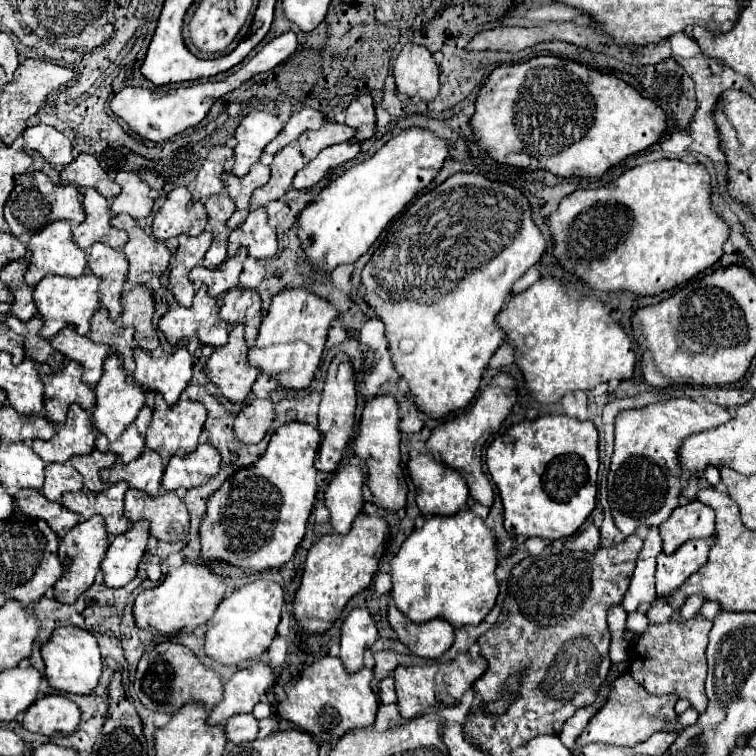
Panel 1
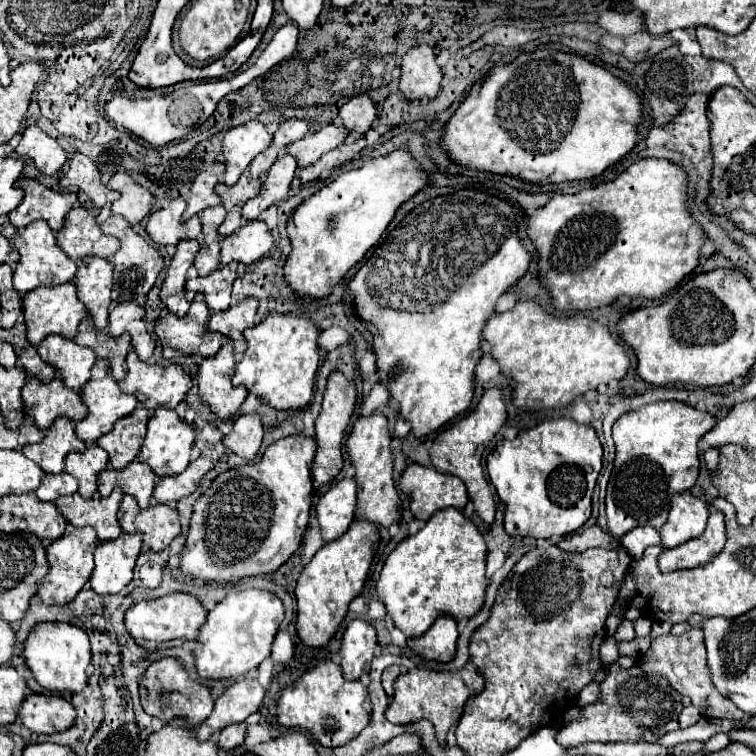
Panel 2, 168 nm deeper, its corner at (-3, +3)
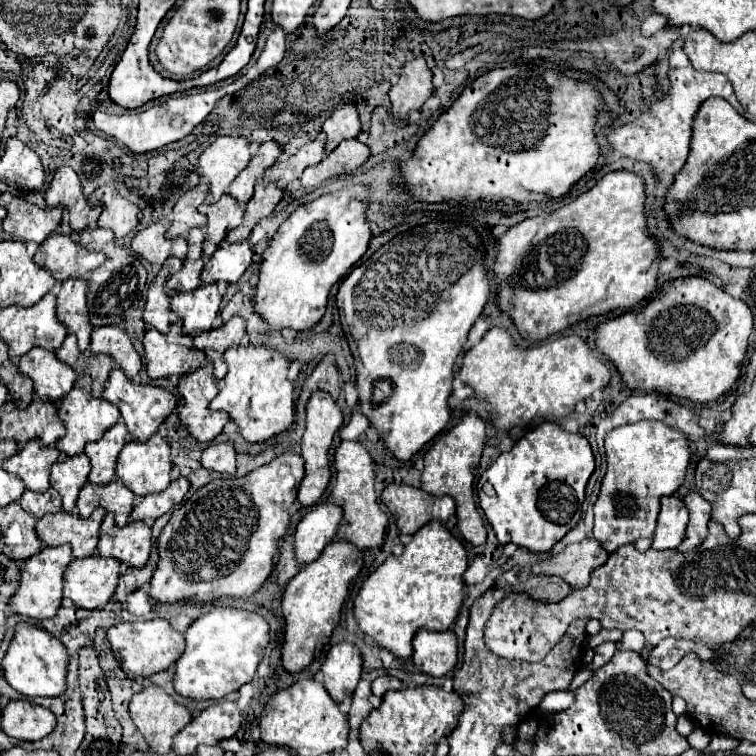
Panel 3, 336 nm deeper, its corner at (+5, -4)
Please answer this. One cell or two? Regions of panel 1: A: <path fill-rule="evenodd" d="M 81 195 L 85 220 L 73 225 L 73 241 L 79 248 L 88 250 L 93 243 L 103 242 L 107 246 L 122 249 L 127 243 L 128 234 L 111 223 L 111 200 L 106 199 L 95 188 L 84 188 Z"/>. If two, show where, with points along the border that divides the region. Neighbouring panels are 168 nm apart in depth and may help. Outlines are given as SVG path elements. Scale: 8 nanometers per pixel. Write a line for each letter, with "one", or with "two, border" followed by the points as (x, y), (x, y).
A: one

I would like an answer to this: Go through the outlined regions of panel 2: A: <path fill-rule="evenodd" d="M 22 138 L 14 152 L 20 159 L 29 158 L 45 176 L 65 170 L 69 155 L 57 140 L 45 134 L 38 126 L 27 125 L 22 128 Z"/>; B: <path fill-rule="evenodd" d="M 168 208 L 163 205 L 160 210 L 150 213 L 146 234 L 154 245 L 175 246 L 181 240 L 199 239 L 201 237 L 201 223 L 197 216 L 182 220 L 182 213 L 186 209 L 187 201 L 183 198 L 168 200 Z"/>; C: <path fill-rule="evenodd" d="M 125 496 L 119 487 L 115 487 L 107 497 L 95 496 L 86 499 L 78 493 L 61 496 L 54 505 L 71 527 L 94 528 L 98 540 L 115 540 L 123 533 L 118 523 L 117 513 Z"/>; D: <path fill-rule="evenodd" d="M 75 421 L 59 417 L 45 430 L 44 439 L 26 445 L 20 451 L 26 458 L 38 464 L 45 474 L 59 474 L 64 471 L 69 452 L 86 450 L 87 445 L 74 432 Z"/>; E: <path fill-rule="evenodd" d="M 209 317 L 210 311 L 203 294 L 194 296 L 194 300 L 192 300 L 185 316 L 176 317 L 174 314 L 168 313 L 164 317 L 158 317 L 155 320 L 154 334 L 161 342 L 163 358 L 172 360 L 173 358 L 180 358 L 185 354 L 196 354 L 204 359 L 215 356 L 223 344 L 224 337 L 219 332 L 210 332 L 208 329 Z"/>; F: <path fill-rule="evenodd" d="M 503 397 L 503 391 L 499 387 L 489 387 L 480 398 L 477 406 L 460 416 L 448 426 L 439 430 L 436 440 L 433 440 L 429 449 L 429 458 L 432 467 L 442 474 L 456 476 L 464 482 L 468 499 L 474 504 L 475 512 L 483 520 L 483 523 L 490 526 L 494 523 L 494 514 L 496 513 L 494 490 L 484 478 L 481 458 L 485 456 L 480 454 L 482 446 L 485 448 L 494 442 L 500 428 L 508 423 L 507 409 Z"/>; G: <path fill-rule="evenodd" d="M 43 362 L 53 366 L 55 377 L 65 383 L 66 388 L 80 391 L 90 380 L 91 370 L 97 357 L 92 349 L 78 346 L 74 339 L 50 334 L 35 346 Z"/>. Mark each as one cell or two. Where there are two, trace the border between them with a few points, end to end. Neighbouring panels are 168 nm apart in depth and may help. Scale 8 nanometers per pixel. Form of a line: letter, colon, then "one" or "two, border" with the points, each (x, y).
A: one
B: one
C: one
D: one
E: one
F: one
G: one

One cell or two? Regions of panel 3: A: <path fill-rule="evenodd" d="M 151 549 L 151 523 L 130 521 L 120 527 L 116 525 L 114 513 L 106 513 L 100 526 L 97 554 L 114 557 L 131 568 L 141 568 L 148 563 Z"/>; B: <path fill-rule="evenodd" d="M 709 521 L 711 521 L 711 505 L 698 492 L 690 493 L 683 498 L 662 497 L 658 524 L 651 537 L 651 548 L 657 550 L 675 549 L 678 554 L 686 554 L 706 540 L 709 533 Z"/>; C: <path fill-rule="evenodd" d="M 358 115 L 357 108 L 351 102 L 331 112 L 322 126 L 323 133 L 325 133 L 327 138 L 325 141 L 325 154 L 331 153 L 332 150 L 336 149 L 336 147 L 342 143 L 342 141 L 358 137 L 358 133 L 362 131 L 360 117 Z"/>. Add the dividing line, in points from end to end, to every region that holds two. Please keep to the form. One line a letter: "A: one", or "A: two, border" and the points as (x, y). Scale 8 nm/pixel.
A: one
B: two, border (683, 498), (683, 503), (688, 512), (688, 520), (685, 535), (676, 549)
C: one

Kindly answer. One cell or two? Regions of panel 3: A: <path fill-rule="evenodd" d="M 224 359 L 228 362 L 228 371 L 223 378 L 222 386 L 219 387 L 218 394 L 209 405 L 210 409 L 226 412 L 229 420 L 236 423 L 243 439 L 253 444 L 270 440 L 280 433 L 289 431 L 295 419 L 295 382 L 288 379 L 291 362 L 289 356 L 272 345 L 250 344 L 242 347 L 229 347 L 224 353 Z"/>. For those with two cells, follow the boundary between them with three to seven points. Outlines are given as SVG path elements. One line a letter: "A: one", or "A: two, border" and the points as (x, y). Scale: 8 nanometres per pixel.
A: one

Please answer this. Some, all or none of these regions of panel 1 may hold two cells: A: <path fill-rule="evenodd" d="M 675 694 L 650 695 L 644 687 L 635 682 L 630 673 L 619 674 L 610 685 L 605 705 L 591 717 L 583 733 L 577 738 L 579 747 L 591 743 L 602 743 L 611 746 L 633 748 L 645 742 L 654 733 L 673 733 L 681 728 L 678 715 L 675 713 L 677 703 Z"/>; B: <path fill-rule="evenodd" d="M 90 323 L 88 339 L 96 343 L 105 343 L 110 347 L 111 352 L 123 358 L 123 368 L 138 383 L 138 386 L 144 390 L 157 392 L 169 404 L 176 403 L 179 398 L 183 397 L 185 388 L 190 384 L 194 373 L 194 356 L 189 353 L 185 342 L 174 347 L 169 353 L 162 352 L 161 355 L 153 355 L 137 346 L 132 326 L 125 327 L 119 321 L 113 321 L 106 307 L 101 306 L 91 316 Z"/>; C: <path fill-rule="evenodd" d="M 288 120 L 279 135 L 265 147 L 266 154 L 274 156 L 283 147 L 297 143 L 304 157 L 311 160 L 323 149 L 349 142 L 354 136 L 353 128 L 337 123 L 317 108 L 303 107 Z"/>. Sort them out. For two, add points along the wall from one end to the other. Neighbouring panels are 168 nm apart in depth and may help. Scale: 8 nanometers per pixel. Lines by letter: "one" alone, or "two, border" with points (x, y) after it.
A: one
B: two, border (136, 345), (132, 351), (135, 368), (131, 374)
C: two, border (329, 118), (320, 127), (306, 130), (298, 138), (297, 142)

